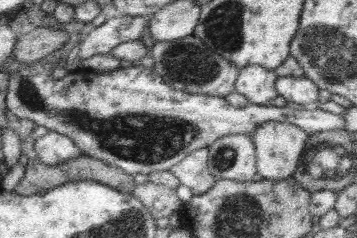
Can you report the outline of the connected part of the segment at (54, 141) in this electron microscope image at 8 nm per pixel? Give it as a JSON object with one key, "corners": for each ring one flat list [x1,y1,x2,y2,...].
{"corners":[[50,131,47,135,39,137,34,142,34,157,49,166,80,158,84,155,83,150,77,146,70,136]]}

